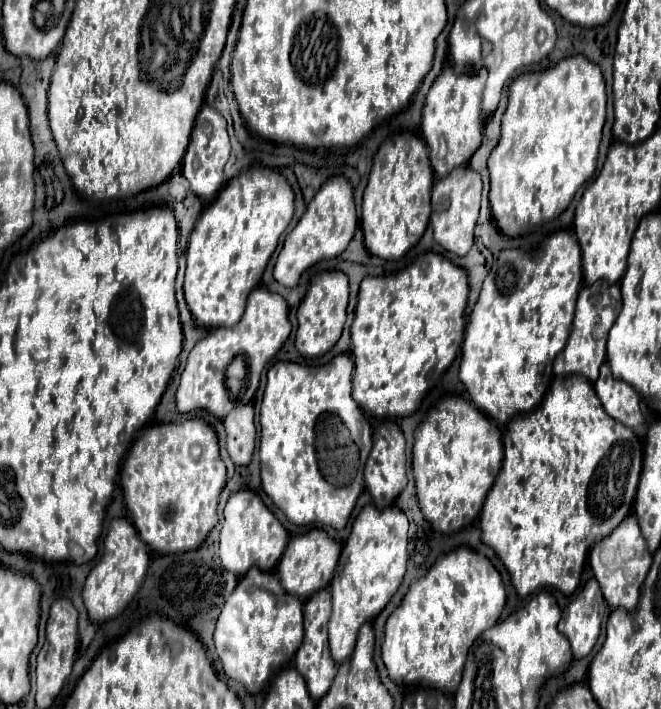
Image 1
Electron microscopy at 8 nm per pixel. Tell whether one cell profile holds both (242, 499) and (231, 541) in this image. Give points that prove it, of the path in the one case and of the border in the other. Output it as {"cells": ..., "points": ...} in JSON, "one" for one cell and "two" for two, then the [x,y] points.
{"cells":"one","points":[[235,519]]}

